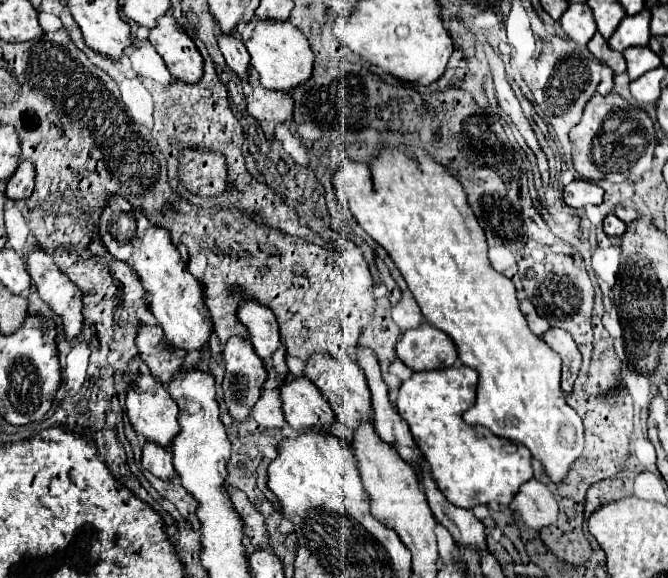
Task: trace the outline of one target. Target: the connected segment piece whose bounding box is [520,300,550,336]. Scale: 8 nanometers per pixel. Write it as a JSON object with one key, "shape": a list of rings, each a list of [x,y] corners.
{"shape":[[[522,300],[522,302],[520,302],[520,310],[524,312],[524,316],[526,316],[526,320],[528,320],[528,326],[530,326],[530,330],[532,330],[536,336],[542,336],[546,330],[550,330],[550,324],[536,314],[534,306],[532,306],[528,300]]]}

